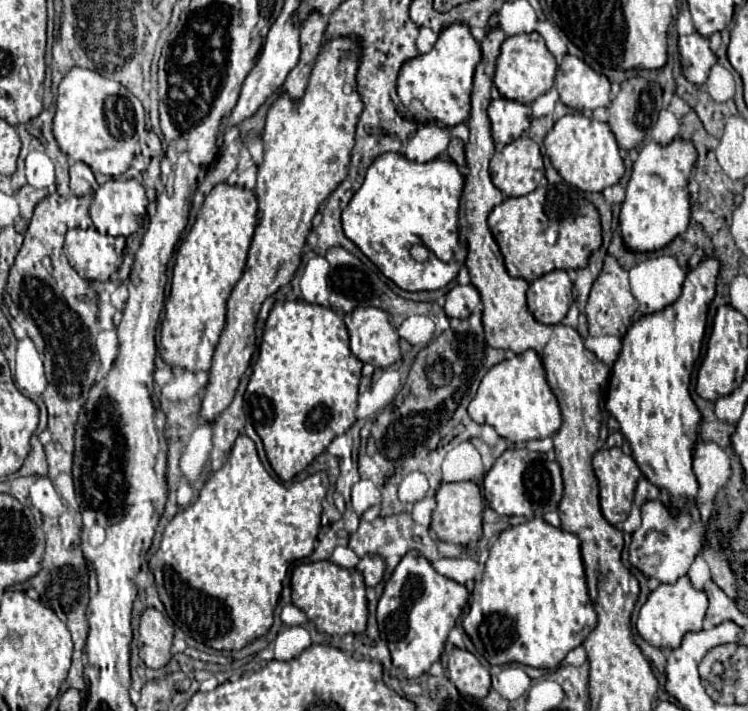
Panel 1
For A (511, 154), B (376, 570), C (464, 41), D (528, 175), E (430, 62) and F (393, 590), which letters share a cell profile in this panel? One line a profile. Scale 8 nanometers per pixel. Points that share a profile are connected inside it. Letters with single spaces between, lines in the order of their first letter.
A D
B
C E
F

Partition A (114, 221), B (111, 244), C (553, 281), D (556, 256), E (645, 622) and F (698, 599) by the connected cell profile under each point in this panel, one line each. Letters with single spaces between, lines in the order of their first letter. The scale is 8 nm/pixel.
A
B
C
D
E F

